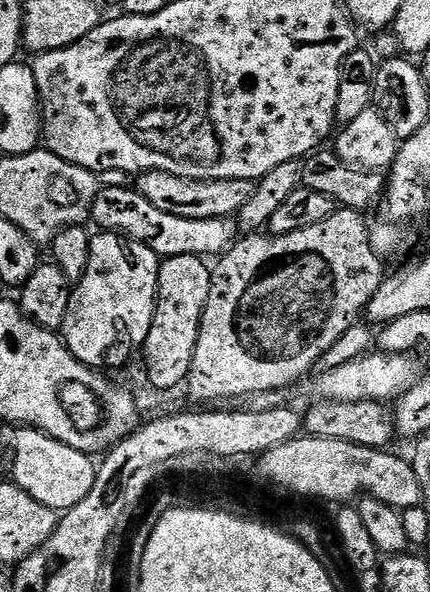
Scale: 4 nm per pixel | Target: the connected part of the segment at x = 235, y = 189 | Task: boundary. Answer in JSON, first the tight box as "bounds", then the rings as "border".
{"bounds":[135,171,257,219],"border":[[[143,171],[136,176],[135,190],[163,213],[188,219],[228,219],[238,216],[257,188],[252,179],[188,179],[162,171]]]}

